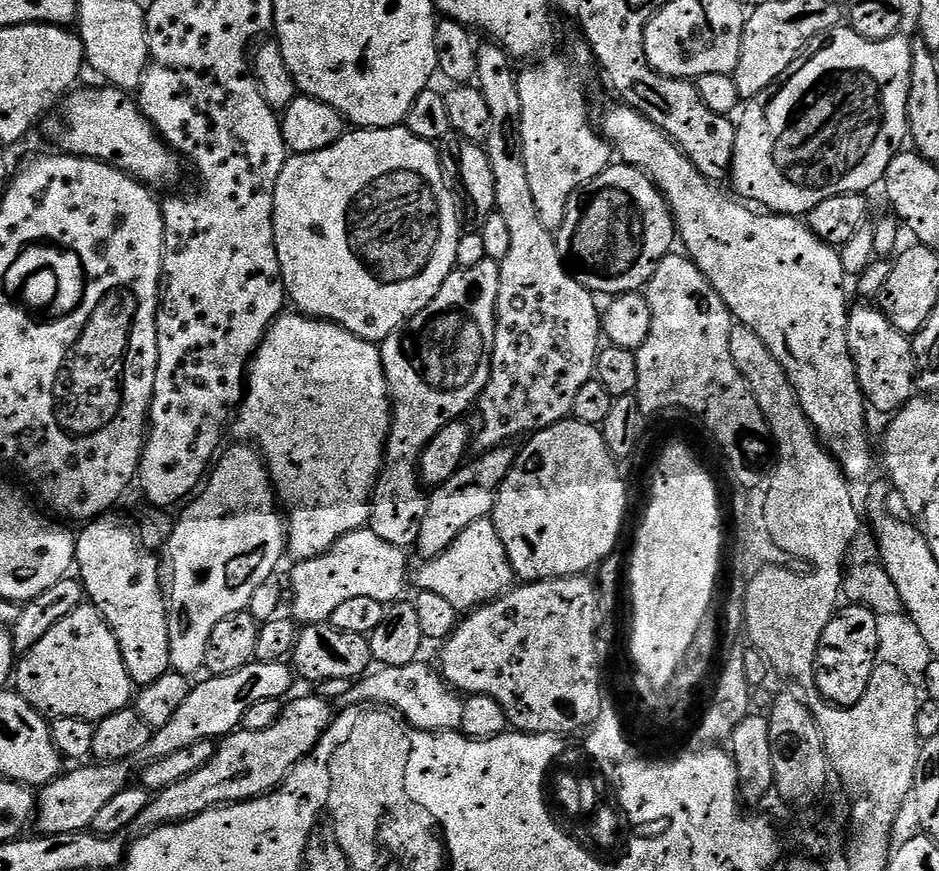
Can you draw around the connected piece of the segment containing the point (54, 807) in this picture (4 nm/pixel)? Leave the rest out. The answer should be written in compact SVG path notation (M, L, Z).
M132 760L84 762L73 767L76 768L73 772L65 771L55 776L35 793L35 831L42 836L89 831L95 825L102 806L106 806L106 802L110 802L114 794L122 794L122 790L129 787L131 780L128 779L132 776L132 766L134 766Z

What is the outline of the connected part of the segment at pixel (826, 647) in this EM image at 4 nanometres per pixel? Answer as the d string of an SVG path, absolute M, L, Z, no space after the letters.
M858 604L841 607L830 618L816 651L815 691L828 703L845 710L855 709L872 684L872 675L877 666L878 622L877 615L869 608Z

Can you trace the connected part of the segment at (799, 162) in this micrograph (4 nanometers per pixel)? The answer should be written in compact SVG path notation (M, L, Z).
M850 26L832 28L828 32L818 34L800 51L798 58L794 58L794 62L780 75L779 80L771 88L762 90L762 94L751 97L743 105L739 113L740 120L738 119L736 124L734 158L730 169L730 185L732 184L733 188L731 191L741 201L751 202L773 214L804 218L810 210L814 210L814 206L818 206L818 202L826 202L826 198L855 192L864 194L869 191L867 188L872 188L875 184L877 187L883 181L890 162L894 162L899 152L905 151L910 140L906 102L910 98L910 66L913 47L913 41L908 41L904 34L897 34L885 40L867 40Z

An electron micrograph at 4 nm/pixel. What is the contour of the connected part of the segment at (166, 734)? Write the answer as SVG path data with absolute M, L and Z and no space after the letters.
M256 660L253 663L242 666L242 670L234 670L234 674L225 676L209 675L200 685L193 687L188 693L186 702L178 706L174 718L166 722L166 726L155 729L152 740L142 746L139 759L151 762L160 757L176 754L178 750L186 750L186 746L199 740L216 740L235 732L244 723L246 710L257 702L266 702L266 698L274 698L283 701L289 695L292 688L292 676L294 668L291 663L279 660L278 662L262 662Z

